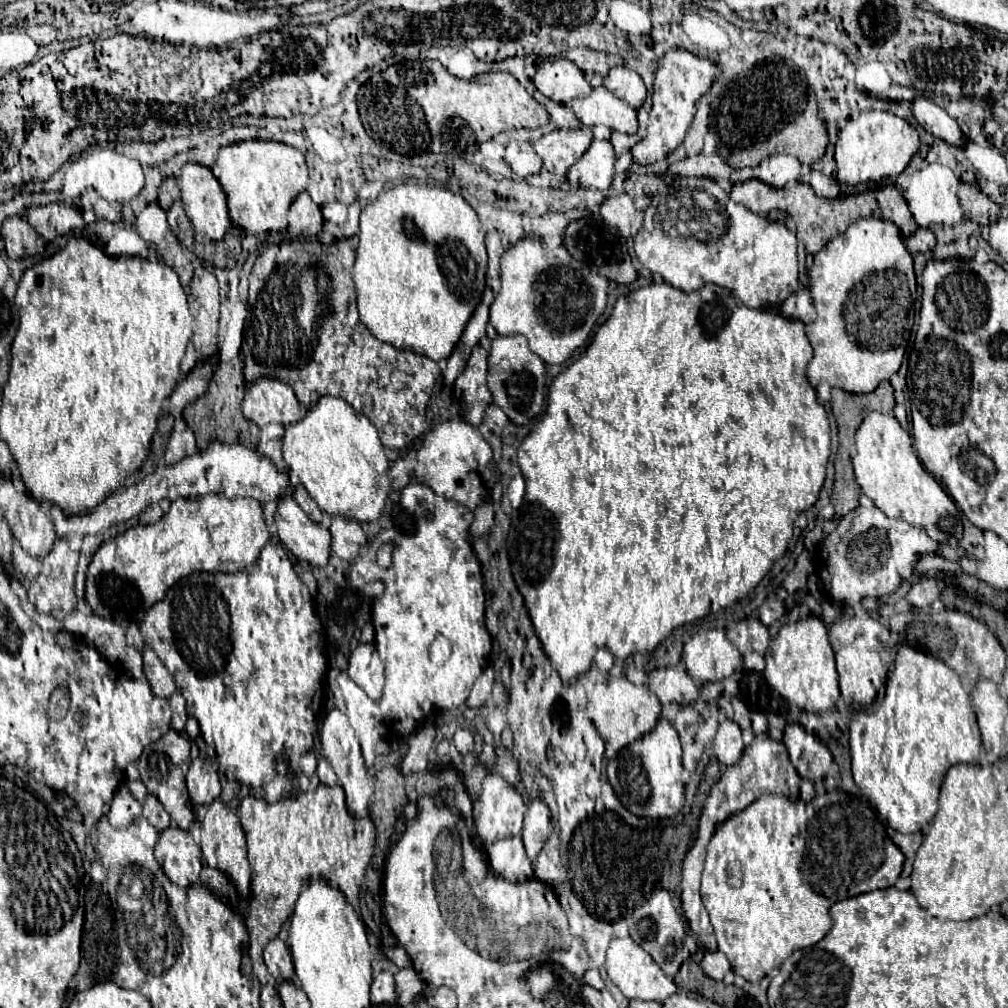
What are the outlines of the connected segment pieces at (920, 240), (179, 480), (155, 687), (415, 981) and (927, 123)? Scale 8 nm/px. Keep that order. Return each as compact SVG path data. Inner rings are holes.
M918 229L908 241L908 251L910 253L930 253L936 245L936 239L932 239L932 233L928 229Z
M214 443L204 453L202 451L194 453L172 467L158 465L156 471L150 473L148 477L144 477L140 483L126 487L122 493L112 493L94 511L90 511L86 515L66 517L58 509L50 509L50 515L52 515L58 539L68 533L86 537L86 535L102 534L108 527L126 522L132 517L138 517L150 503L158 503L160 499L170 499L170 501L178 499L178 497L192 499L192 497L202 497L208 493L220 493L220 495L226 495L228 499L254 497L258 501L286 499L290 495L288 477L284 473L280 473L268 457L258 455L256 451L252 451L240 443L236 443L236 445Z
M144 647L144 651L142 651L142 663L144 663L142 665L144 677L150 683L154 697L168 699L176 691L176 685L172 681L172 675L168 673L168 669L158 661L158 657L148 647Z
M400 969L394 975L394 985L396 985L396 995L400 1005L408 1005L414 999L414 995L420 993L422 989L422 983L412 969Z
M916 97L912 103L912 113L916 123L932 137L944 141L946 145L966 145L966 137L960 125L936 103Z

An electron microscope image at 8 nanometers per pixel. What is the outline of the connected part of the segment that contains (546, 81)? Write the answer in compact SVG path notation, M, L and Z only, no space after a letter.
M566 59L544 63L534 75L534 85L544 97L558 103L568 103L572 99L578 99L590 93L592 89L586 75L582 75L582 71L576 69Z

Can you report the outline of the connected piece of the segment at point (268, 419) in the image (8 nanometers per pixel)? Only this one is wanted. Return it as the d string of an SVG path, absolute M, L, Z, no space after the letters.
M258 379L246 389L242 413L258 427L264 427L268 423L288 427L290 423L302 419L294 391L288 385L270 379Z

